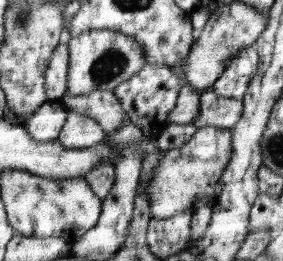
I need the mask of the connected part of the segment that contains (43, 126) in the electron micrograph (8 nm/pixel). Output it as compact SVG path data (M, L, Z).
M48 101L23 123L36 142L52 142L59 138L67 123L67 109L60 101Z

